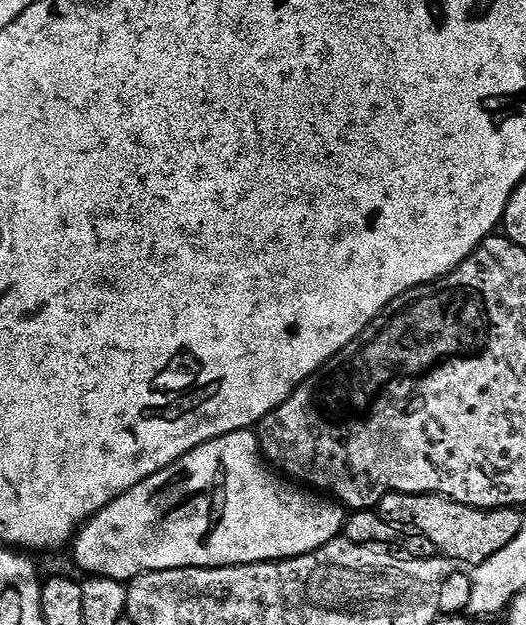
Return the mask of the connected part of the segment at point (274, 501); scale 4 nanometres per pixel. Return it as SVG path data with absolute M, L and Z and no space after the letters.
M254 429L238 430L193 448L161 472L149 476L144 482L129 488L129 492L125 492L119 498L111 501L105 508L101 508L101 512L94 514L73 539L75 562L84 570L82 572L84 575L96 578L112 578L122 584L130 583L131 579L142 574L161 572L162 570L176 570L177 568L209 568L212 570L218 566L252 566L258 562L281 562L284 558L305 556L340 537L344 533L348 517L348 511L330 497L319 492L312 492L310 489L276 473L269 465L265 457L264 447L255 435Z

